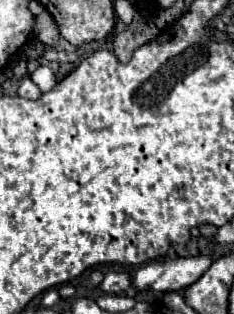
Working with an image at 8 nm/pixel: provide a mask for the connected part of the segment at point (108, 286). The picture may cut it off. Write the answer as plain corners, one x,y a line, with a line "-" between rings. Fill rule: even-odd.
109,272
99,284
99,288
105,294
123,294
125,290
129,290
129,286
131,286
129,274
119,274
119,272

